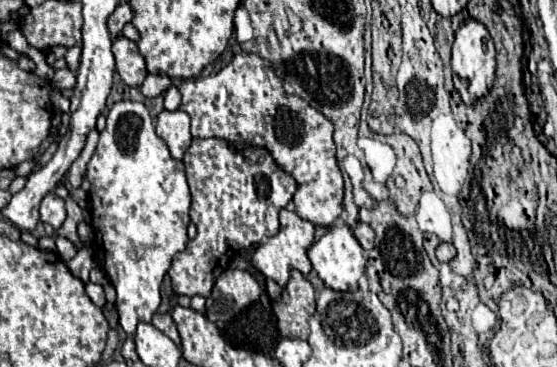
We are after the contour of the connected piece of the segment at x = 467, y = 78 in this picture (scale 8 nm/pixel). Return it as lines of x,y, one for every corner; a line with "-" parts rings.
467,21
457,29
451,51
451,67
455,91
461,95
465,105
477,103
477,99
483,99
491,91
495,83
495,47
485,25
481,25
479,21

